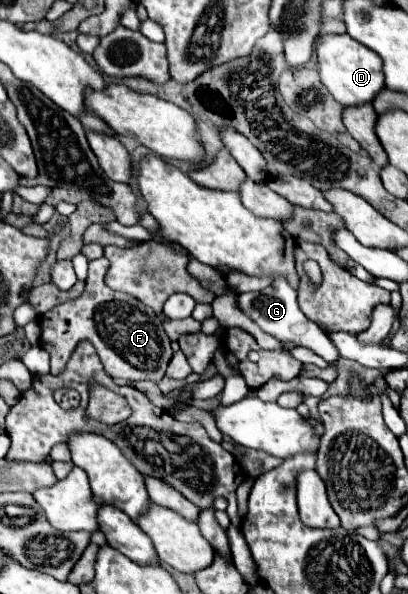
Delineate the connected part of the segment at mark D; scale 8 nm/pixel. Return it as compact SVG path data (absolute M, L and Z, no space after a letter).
M324 35L316 43L318 55L318 73L326 89L334 95L334 99L344 107L358 107L364 103L372 103L374 97L386 87L382 59L354 41L350 35Z

